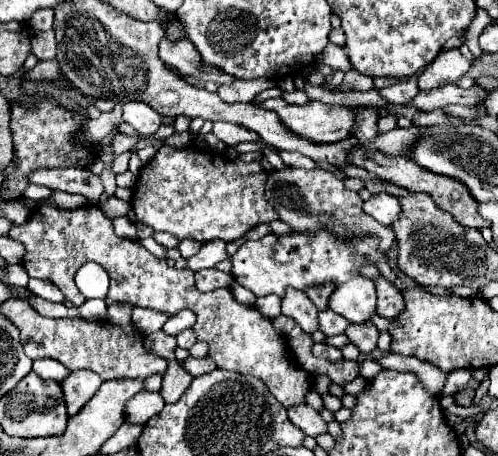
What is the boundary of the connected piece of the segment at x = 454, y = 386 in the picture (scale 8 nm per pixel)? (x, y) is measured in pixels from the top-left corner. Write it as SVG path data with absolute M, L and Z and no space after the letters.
M455 369L451 373L447 373L445 385L441 389L441 397L445 395L455 395L457 391L461 391L463 387L467 387L467 383L471 381L471 371L469 369Z

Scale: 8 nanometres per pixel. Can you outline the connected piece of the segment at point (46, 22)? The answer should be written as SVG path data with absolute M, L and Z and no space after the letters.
M37 9L31 15L29 25L35 31L49 31L49 29L53 29L53 9Z

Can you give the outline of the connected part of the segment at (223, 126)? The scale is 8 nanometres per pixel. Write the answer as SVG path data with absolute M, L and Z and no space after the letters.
M215 121L213 135L219 137L225 145L237 145L241 141L257 141L259 135L251 129L243 129L243 125L235 125L229 121Z

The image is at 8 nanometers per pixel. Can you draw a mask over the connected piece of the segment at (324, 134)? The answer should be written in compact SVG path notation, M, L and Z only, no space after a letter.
M267 99L259 107L275 111L279 121L295 135L311 143L335 143L347 139L347 125L351 125L351 109L327 109L321 101L309 105L289 105L285 99Z

